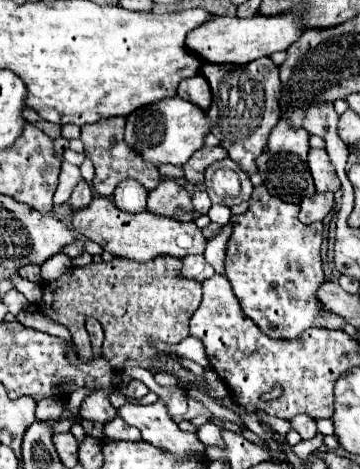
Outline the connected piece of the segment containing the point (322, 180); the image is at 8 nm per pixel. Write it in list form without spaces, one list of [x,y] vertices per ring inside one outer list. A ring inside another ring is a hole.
[[[311,149],[307,163],[309,163],[311,175],[313,175],[313,181],[315,181],[315,187],[319,193],[325,193],[325,191],[335,193],[337,189],[341,189],[341,181],[337,179],[337,173],[335,173],[325,149]]]

